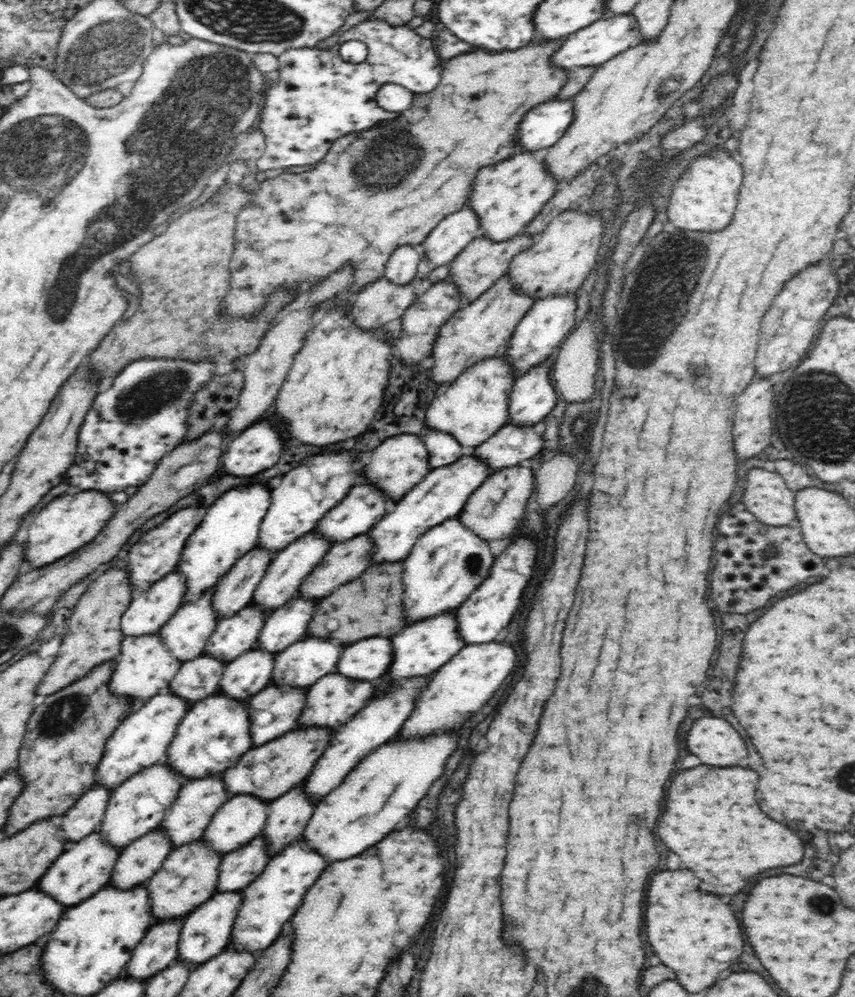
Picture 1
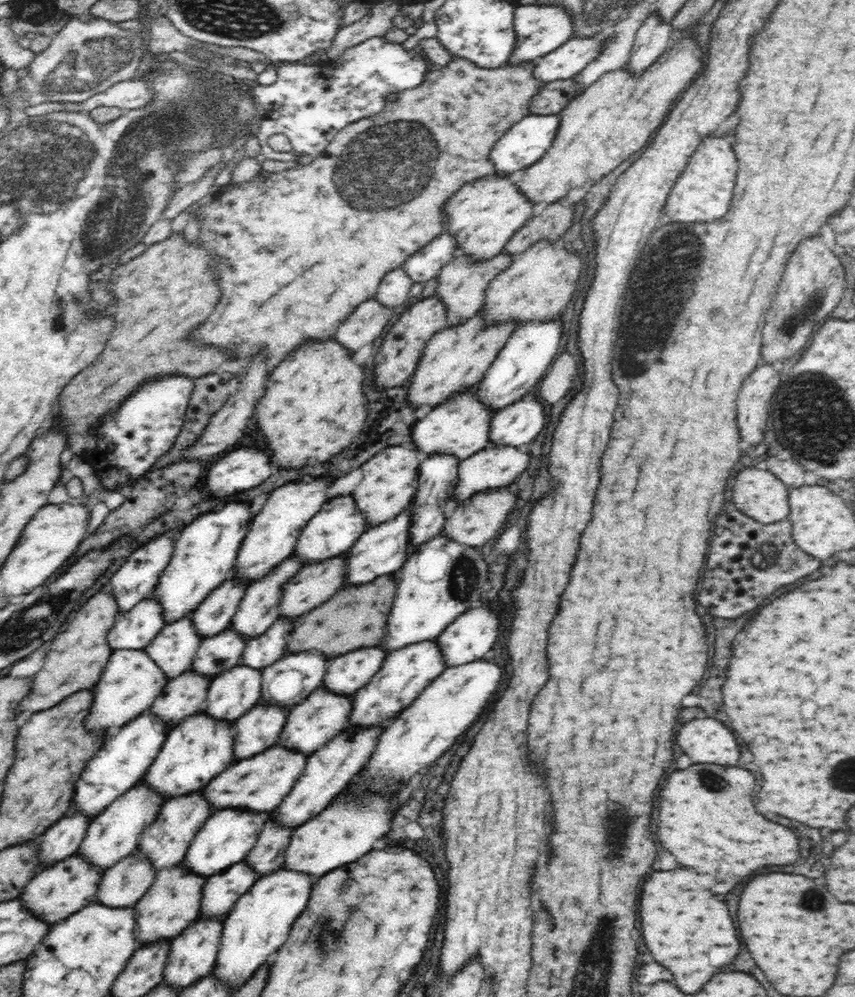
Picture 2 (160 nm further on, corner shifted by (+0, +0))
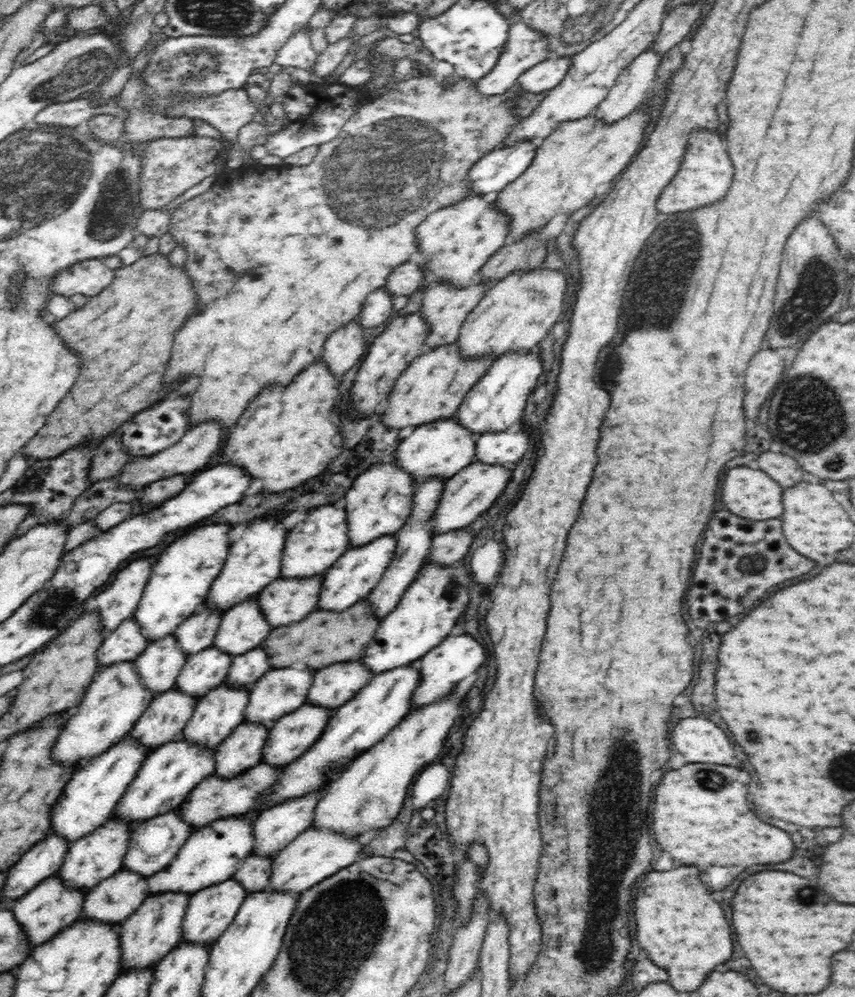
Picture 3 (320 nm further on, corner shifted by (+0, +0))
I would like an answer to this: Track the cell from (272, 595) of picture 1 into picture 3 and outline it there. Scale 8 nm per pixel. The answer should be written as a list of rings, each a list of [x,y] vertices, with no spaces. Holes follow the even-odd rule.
[[[250,596],[224,612],[212,645],[236,657],[261,646],[272,629],[259,609],[257,596]]]

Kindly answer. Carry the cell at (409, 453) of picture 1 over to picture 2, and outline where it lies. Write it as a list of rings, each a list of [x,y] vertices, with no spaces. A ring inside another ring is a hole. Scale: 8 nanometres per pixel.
[[[388,446],[382,452],[375,454],[370,460],[361,465],[363,478],[351,492],[356,506],[364,513],[368,527],[376,527],[384,522],[389,522],[407,510],[414,498],[419,479],[420,460],[416,457],[417,449],[404,446]]]

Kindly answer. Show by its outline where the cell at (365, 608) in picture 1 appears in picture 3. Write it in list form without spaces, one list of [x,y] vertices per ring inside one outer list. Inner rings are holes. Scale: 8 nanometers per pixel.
[[[362,598],[354,606],[342,610],[342,612],[317,609],[301,621],[273,628],[265,640],[261,642],[261,647],[264,649],[264,652],[268,653],[271,668],[290,667],[292,664],[296,666],[296,662],[300,662],[298,666],[308,666],[317,671],[324,668],[324,666],[330,666],[335,663],[360,660],[364,656],[366,647],[374,641],[374,635],[379,624],[380,620],[373,614],[367,598]]]

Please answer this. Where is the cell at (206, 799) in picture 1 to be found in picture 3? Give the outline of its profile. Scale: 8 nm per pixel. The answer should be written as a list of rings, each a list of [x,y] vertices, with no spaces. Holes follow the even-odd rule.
[[[178,808],[174,812],[170,810],[166,814],[158,815],[143,821],[141,824],[136,824],[132,828],[129,848],[123,858],[122,868],[129,868],[132,872],[146,877],[156,874],[174,860],[181,849],[180,846],[190,838],[193,832],[193,828],[183,821]]]

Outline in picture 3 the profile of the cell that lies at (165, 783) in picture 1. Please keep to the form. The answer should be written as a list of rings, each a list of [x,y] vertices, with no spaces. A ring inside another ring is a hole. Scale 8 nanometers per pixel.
[[[111,815],[102,826],[94,832],[71,843],[65,854],[64,862],[57,872],[64,886],[74,890],[90,890],[102,880],[110,878],[114,872],[122,869],[123,858],[129,848],[132,824],[123,822],[121,818]]]

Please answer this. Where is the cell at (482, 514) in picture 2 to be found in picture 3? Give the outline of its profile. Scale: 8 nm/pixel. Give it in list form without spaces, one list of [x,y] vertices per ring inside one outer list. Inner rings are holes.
[[[470,526],[435,536],[426,560],[433,564],[441,564],[441,566],[451,566],[462,562],[474,539]]]

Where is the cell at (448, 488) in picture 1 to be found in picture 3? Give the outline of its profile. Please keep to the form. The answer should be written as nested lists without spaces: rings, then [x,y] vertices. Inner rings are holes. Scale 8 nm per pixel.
[[[387,535],[376,541],[356,548],[350,548],[338,561],[323,573],[322,594],[318,597],[317,609],[342,612],[367,598],[369,593],[381,582],[390,561],[397,550],[397,535]]]

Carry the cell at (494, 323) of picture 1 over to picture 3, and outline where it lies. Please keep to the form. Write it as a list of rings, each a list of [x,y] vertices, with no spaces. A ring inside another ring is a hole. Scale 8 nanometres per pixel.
[[[457,342],[424,350],[398,377],[389,394],[388,408],[383,412],[382,422],[386,428],[402,430],[406,426],[422,426],[457,414],[466,393],[485,375],[495,356],[486,354],[478,358],[463,358]]]

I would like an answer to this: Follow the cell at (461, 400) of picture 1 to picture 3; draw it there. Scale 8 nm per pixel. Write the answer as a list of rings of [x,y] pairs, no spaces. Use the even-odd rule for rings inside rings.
[[[457,417],[442,418],[430,424],[414,427],[408,438],[402,439],[394,454],[395,462],[405,470],[416,483],[424,482],[426,478],[452,478],[462,468],[475,462],[475,444],[478,434],[472,434],[464,428]]]

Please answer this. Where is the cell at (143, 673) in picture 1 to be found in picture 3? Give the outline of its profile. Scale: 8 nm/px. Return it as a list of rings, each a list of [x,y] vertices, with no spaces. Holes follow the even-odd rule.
[[[132,661],[120,662],[98,670],[77,706],[78,713],[61,728],[58,742],[51,750],[54,756],[53,762],[66,766],[76,764],[76,768],[81,768],[129,734],[155,697],[153,692],[143,686],[142,679],[133,664]]]

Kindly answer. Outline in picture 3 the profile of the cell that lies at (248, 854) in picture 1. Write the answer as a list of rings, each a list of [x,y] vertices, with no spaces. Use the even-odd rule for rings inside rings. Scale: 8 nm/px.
[[[233,877],[195,892],[189,898],[189,905],[186,907],[185,917],[182,921],[182,941],[213,945],[226,932],[226,928],[238,914],[247,894],[245,888],[233,880]]]

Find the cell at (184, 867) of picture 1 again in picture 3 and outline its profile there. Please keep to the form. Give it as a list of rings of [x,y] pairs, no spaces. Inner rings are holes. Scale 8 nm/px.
[[[185,892],[149,894],[142,906],[120,924],[122,972],[132,968],[154,967],[182,941],[182,921],[191,896]]]

